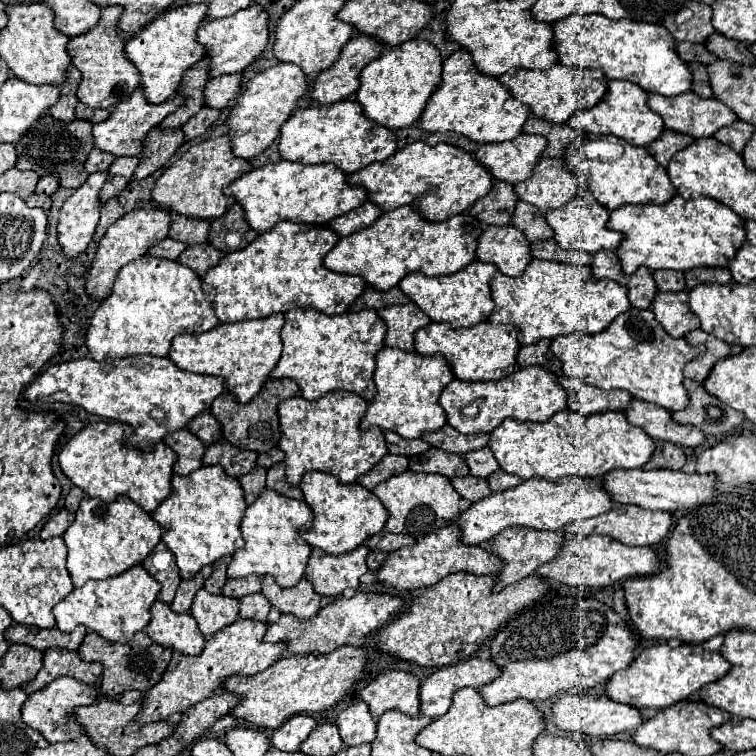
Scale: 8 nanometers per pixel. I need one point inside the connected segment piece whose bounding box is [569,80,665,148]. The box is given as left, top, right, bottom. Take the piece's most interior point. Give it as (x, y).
(624, 112)

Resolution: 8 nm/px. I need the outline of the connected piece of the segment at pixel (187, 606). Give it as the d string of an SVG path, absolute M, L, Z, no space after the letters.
M205 566L195 578L183 580L183 582L179 584L177 594L175 594L175 600L171 602L171 610L179 612L179 614L181 614L181 612L189 612L189 610L191 610L191 604L193 604L193 598L195 598L195 594L197 594L197 590L203 588L203 584L205 584L207 576L211 576L211 572L213 572L213 568L211 568L211 566Z

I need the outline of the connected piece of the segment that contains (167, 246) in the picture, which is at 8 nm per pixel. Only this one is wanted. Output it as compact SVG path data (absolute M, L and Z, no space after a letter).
M165 238L163 242L159 242L159 244L155 244L151 250L149 250L149 254L151 256L161 256L161 258L179 258L179 254L183 254L183 250L187 248L187 244L185 242L177 242L177 240L173 240L173 238Z

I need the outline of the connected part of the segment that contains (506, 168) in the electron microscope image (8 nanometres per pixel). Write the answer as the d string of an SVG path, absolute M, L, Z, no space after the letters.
M521 134L515 140L501 144L483 144L475 158L491 170L497 180L523 182L531 178L533 168L547 148L547 138L541 134Z

